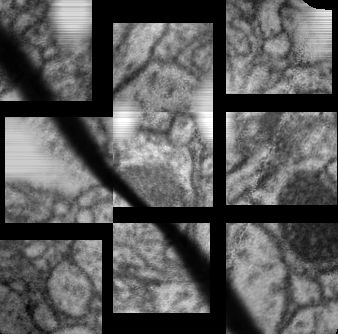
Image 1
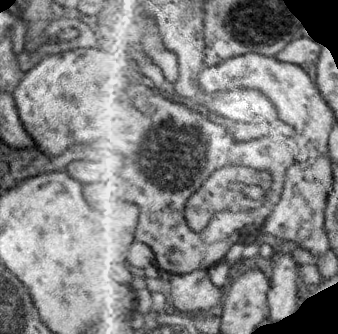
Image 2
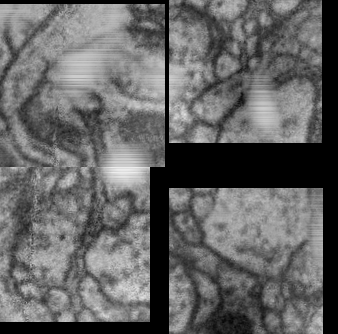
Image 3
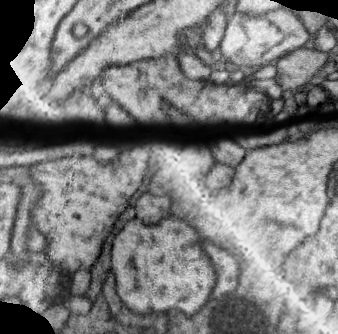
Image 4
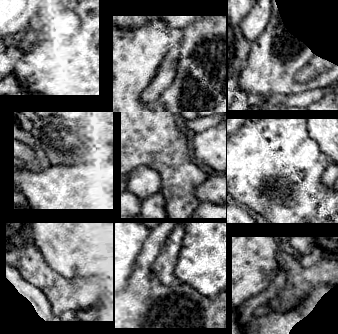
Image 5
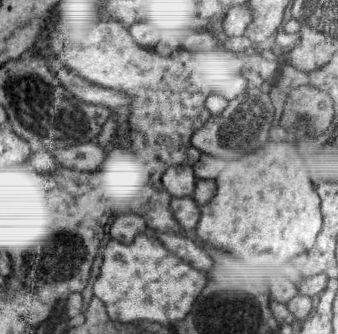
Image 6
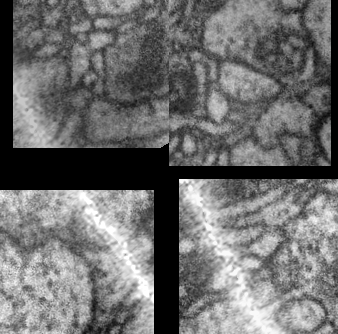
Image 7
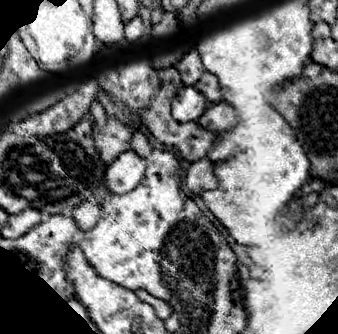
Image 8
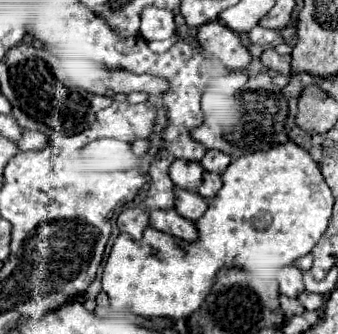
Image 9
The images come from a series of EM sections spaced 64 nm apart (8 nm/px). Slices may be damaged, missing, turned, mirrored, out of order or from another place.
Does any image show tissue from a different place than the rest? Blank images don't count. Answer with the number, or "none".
7

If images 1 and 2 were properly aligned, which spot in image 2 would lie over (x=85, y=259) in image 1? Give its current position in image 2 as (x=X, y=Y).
(x=175, y=257)

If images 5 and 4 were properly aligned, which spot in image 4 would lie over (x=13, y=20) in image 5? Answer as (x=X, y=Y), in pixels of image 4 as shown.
(x=247, y=62)

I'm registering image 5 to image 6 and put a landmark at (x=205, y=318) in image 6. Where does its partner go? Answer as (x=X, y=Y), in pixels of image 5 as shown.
(x=194, y=309)

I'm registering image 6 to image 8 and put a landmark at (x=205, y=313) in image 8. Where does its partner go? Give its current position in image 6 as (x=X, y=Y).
(x=21, y=299)

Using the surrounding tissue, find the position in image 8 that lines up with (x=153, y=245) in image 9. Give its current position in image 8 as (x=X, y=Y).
(x=234, y=173)

